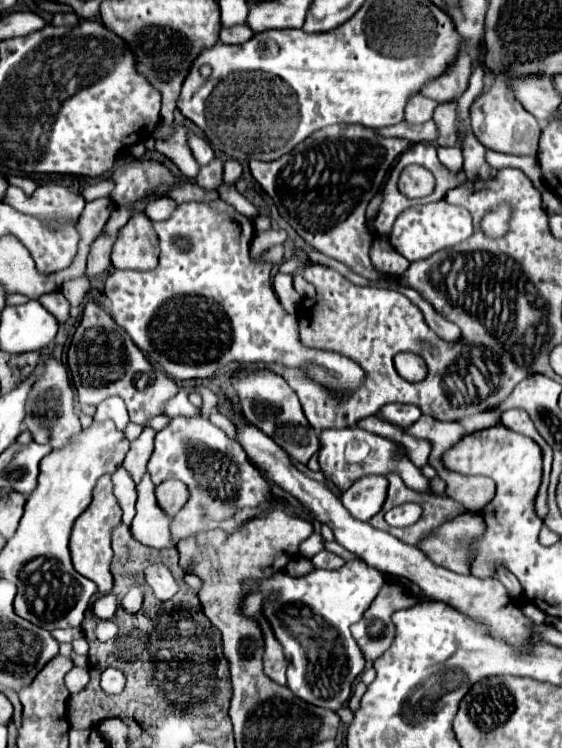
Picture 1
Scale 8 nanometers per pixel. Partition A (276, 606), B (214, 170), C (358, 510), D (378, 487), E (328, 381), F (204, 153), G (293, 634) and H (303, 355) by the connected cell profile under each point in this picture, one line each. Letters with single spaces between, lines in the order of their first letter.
A G
B
C D
E H
F

